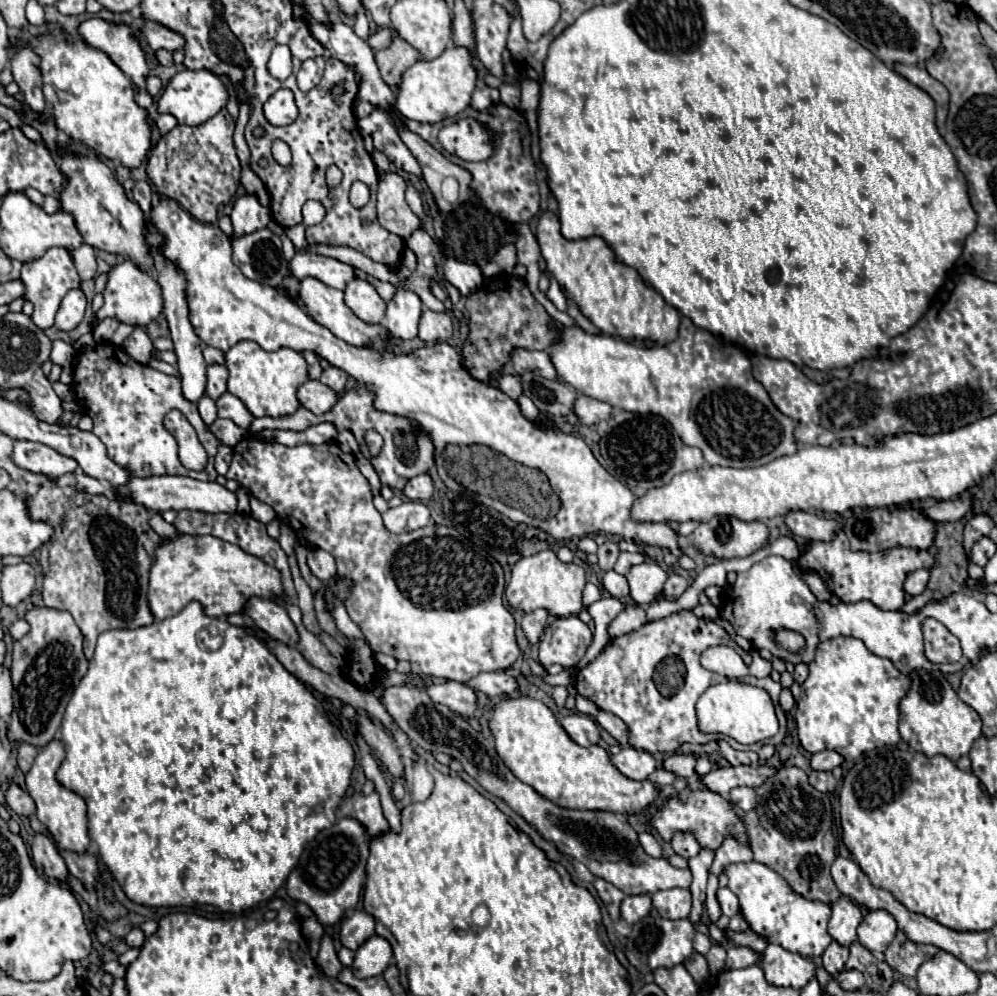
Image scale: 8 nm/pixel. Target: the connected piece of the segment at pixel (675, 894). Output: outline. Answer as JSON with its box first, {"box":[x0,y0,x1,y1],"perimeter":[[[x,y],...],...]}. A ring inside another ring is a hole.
{"box":[653,889,691,919],"perimeter":[[[665,889],[653,893],[653,905],[665,919],[685,919],[691,911],[691,891],[689,889]]]}

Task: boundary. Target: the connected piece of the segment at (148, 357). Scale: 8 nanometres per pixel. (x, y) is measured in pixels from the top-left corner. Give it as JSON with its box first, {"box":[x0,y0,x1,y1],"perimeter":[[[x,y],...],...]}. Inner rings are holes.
{"box":[123,327,155,363],"perimeter":[[[135,327],[133,333],[125,339],[123,349],[139,363],[149,363],[155,359],[155,347],[153,341],[147,337],[147,333],[141,327]]]}

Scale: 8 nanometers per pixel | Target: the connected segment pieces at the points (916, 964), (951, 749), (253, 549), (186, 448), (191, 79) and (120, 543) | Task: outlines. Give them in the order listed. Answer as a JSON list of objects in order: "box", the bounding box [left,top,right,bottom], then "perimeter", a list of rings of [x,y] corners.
[{"box":[885,929,939,979],"perimeter":[[[899,929],[897,935],[895,935],[895,939],[885,949],[885,961],[887,961],[887,965],[891,969],[897,969],[905,977],[913,979],[915,973],[917,973],[917,969],[921,967],[921,963],[927,961],[929,957],[933,957],[937,951],[939,949],[935,945],[919,945],[919,943],[913,943]]]},{"box":[899,671,981,759],"perimeter":[[[911,671],[909,693],[899,703],[899,735],[915,751],[927,757],[945,755],[949,759],[959,759],[967,755],[975,739],[981,735],[981,717],[963,703],[941,671]]]},{"box":[163,511,295,599],"perimeter":[[[165,511],[163,519],[171,525],[175,525],[181,533],[187,533],[187,535],[213,535],[213,537],[219,537],[223,541],[239,545],[243,551],[247,551],[251,555],[261,557],[265,563],[269,563],[269,565],[273,565],[281,571],[285,595],[289,599],[295,599],[295,587],[293,587],[293,581],[291,581],[287,555],[283,553],[279,543],[267,535],[265,525],[261,521],[253,519],[251,515],[241,515],[241,513],[215,513],[215,515],[211,515],[211,513],[201,513],[201,511],[193,511],[193,513],[191,511]]]},{"box":[165,411,207,471],"perimeter":[[[169,411],[165,415],[165,427],[171,431],[171,435],[177,439],[179,445],[179,461],[183,463],[183,467],[193,469],[193,471],[203,471],[207,465],[207,457],[205,457],[205,449],[197,439],[195,429],[191,427],[191,423],[183,417],[181,411]]]},{"box":[157,69,229,127],"perimeter":[[[185,69],[169,81],[169,85],[163,89],[157,105],[159,105],[159,113],[171,113],[177,117],[179,123],[195,127],[195,125],[211,119],[215,113],[219,113],[227,105],[227,101],[229,101],[227,87],[215,73],[205,71],[205,69],[199,69],[199,71]]]},{"box":[29,487,165,659],"perimeter":[[[41,487],[37,495],[29,499],[29,515],[33,519],[47,519],[55,527],[55,535],[41,547],[43,567],[43,603],[45,607],[69,611],[83,633],[83,653],[91,659],[95,641],[109,629],[137,629],[155,621],[149,609],[149,569],[155,561],[155,549],[165,543],[149,525],[149,511],[137,503],[109,501],[101,495],[89,495],[77,487]]]}]

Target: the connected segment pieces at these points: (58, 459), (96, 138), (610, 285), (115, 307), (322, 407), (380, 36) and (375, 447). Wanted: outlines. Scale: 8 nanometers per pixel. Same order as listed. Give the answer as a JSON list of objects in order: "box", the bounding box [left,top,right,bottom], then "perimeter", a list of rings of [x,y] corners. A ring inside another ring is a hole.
[{"box":[13,441,79,481],"perimeter":[[[15,441],[15,451],[13,451],[13,463],[21,469],[27,469],[31,473],[39,473],[49,477],[51,481],[57,481],[65,473],[73,473],[79,465],[75,459],[65,457],[57,453],[55,449],[43,445],[43,443],[33,443],[33,441]]]},{"box":[31,25,151,169],"perimeter":[[[47,25],[47,27],[49,33],[39,39],[31,39],[31,47],[35,47],[35,51],[39,51],[41,57],[43,93],[47,105],[53,109],[55,125],[61,131],[65,131],[73,141],[79,141],[81,145],[97,151],[99,155],[119,161],[129,169],[139,167],[151,149],[151,125],[147,109],[135,103],[135,91],[131,79],[127,79],[127,75],[103,51],[87,47],[83,41],[69,41],[69,37],[59,29],[59,25]]]},{"box":[535,211,681,345],"perimeter":[[[541,211],[535,237],[539,241],[547,269],[565,289],[567,299],[575,301],[581,313],[603,333],[619,335],[627,341],[651,339],[657,345],[665,345],[667,341],[675,339],[681,319],[679,311],[667,305],[655,289],[647,287],[635,269],[621,263],[603,237],[593,235],[577,241],[565,239],[559,231],[557,215],[551,211]]]},{"box":[93,259,163,327],"perimeter":[[[125,259],[123,263],[119,263],[117,267],[113,267],[109,271],[109,281],[107,281],[105,291],[103,291],[103,297],[105,297],[105,303],[93,315],[93,323],[103,321],[105,317],[115,317],[121,323],[143,327],[143,325],[151,323],[163,311],[163,295],[161,295],[159,283],[155,281],[155,277],[151,273],[143,271],[131,259]]]},{"box":[297,379,337,415],"perimeter":[[[309,379],[307,383],[303,383],[297,391],[297,397],[301,405],[315,415],[327,413],[337,403],[337,393],[325,383],[315,381],[315,379]]]},{"box":[369,29,395,51],"perimeter":[[[381,29],[381,31],[377,31],[375,35],[371,35],[369,37],[369,47],[371,49],[375,49],[375,51],[379,51],[379,49],[385,49],[385,47],[389,47],[391,45],[391,39],[393,39],[393,35],[395,35],[395,29]]]},{"box":[365,430,383,456],"perimeter":[[[370,430],[365,435],[366,444],[373,456],[376,456],[382,446],[383,446],[383,438],[376,431]]]}]

